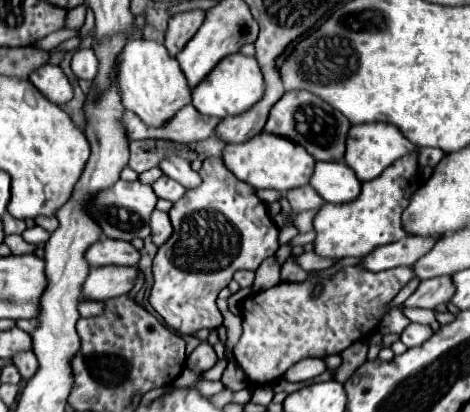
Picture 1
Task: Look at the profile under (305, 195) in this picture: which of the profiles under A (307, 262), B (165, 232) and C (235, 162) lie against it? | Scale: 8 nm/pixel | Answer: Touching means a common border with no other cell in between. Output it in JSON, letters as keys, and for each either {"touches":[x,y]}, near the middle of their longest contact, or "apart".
{"A":"apart","B":"apart","C":{"touches":[296,187]}}

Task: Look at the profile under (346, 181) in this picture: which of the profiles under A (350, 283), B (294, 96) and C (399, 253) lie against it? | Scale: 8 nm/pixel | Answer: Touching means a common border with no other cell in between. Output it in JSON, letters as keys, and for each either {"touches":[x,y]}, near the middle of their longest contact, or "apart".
{"A":"apart","B":{"touches":[329,161]},"C":"apart"}

